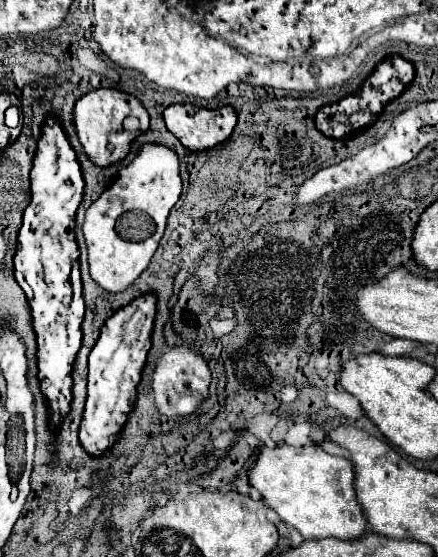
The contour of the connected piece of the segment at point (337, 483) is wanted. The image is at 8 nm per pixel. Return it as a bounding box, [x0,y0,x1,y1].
[249,443,367,539]

